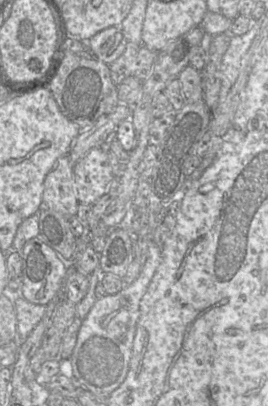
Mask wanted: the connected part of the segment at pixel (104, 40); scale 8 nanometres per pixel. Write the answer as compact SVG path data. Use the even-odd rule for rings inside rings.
M112 26L94 35L87 44L99 60L109 65L125 52L127 40L120 26Z

